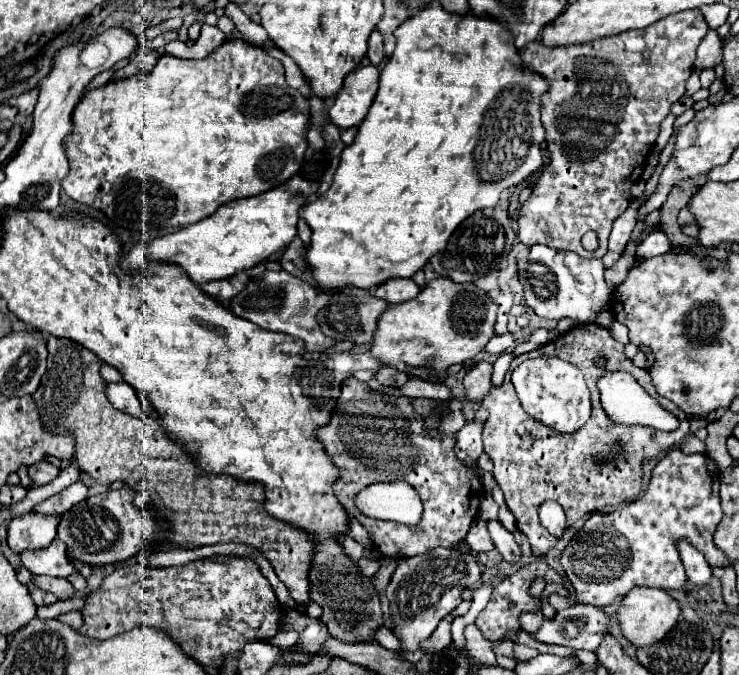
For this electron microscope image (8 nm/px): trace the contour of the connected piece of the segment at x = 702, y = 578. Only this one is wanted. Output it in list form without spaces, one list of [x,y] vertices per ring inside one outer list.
[[[688,540],[676,542],[676,548],[678,548],[678,554],[680,554],[680,560],[684,564],[688,580],[694,582],[694,584],[698,584],[698,586],[710,582],[712,570],[708,566],[708,562],[704,560],[704,556]]]

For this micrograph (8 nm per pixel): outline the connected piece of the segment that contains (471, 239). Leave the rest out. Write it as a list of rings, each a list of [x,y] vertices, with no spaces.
[[[506,190],[494,210],[492,208],[478,210],[454,230],[454,234],[448,240],[446,250],[442,254],[436,254],[430,260],[438,276],[452,278],[454,282],[476,282],[480,276],[486,276],[498,270],[500,262],[510,254],[514,238],[516,238],[510,226],[510,218],[508,218],[508,198],[510,198],[510,192]]]

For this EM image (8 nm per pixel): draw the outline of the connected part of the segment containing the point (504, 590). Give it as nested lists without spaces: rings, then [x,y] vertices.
[[[534,562],[520,568],[514,576],[502,580],[494,590],[492,590],[492,596],[490,596],[490,602],[488,606],[478,614],[478,618],[474,620],[474,624],[480,628],[482,636],[490,642],[496,642],[496,640],[502,640],[508,632],[514,632],[514,630],[520,630],[520,624],[518,624],[518,616],[522,612],[528,612],[532,610],[532,606],[540,606],[540,600],[534,600],[530,594],[528,594],[528,586],[530,586],[530,580],[532,578],[546,578],[546,582],[560,582],[560,584],[570,584],[566,578],[558,576],[558,572],[554,572],[552,568],[544,570],[544,568],[534,568]]]

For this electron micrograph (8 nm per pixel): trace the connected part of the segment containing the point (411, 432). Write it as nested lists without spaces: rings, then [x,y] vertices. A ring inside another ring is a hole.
[[[348,378],[342,386],[342,394],[338,400],[340,412],[332,414],[330,424],[318,430],[318,438],[326,448],[326,454],[332,458],[332,462],[340,468],[342,476],[334,484],[334,494],[342,502],[342,506],[348,510],[352,518],[356,518],[374,538],[376,550],[382,552],[382,556],[416,556],[416,554],[426,554],[428,550],[434,550],[438,546],[454,546],[462,542],[474,522],[474,490],[476,490],[476,514],[480,506],[480,494],[482,494],[482,480],[478,476],[476,468],[470,468],[462,464],[456,454],[454,454],[454,444],[456,444],[456,434],[440,434],[438,430],[426,430],[424,416],[416,414],[412,408],[412,398],[402,396],[394,390],[384,390],[376,392],[368,384],[358,382],[356,378]],[[374,482],[408,482],[418,494],[424,504],[424,514],[422,520],[416,526],[404,526],[396,522],[384,522],[384,520],[374,520],[374,518],[364,518],[360,510],[354,506],[356,494]]]

